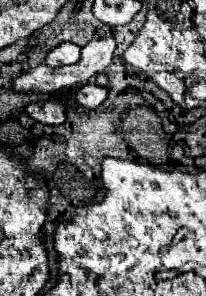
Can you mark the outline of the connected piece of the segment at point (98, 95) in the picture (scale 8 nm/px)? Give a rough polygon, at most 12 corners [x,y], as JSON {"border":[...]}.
{"border":[[86,83],[76,101],[96,109],[108,95],[106,87]]}

